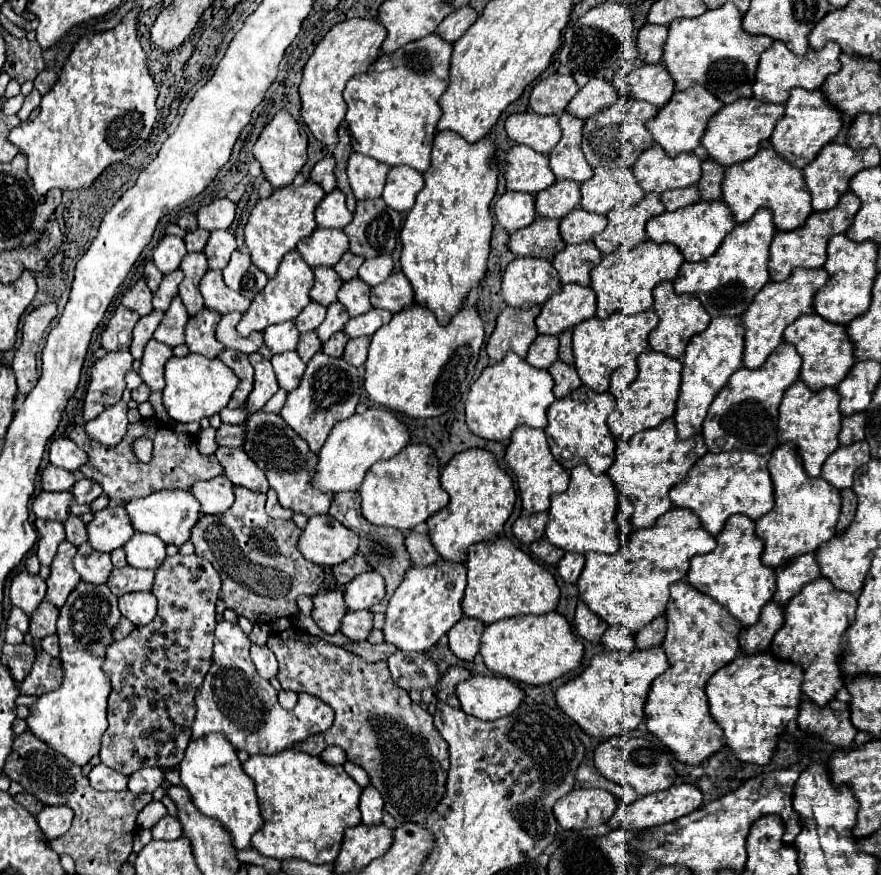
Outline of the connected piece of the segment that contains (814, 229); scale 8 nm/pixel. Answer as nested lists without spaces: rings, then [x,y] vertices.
[[[848,191],[848,193],[842,195],[840,203],[834,209],[814,211],[808,217],[808,221],[802,227],[794,229],[794,231],[778,231],[774,235],[774,241],[772,241],[772,247],[770,247],[770,263],[768,263],[770,279],[772,281],[788,279],[788,275],[798,267],[802,267],[802,269],[820,269],[820,267],[824,267],[828,237],[846,233],[848,227],[852,225],[854,217],[856,217],[856,213],[858,213],[858,209],[860,209],[860,199],[852,191]]]

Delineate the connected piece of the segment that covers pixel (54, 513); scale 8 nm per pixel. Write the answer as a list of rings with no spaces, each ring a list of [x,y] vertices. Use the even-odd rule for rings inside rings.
[[[42,491],[32,503],[32,511],[40,519],[64,523],[70,515],[70,503],[72,503],[72,493],[70,491],[62,491],[62,493]]]

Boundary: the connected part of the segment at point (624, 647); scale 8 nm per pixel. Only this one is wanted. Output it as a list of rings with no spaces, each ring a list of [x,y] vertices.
[[[608,627],[606,633],[602,635],[602,645],[622,653],[632,653],[636,649],[634,635],[624,627]]]

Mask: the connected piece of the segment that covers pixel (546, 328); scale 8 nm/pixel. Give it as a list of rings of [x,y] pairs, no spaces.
[[[566,283],[556,295],[552,295],[536,319],[538,333],[560,335],[566,329],[572,329],[576,323],[594,317],[596,313],[596,295],[590,287],[578,283]]]

